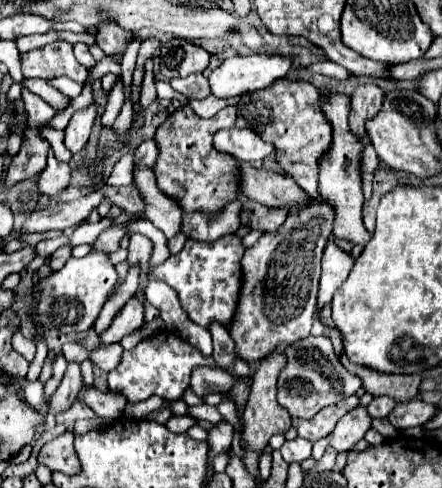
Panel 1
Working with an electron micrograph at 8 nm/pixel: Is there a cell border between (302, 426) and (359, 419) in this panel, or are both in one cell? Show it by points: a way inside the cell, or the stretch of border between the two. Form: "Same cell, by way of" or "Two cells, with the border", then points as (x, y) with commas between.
Two cells, with the border (328, 438), (329, 434), (336, 428), (338, 421), (344, 415), (346, 415), (348, 411), (352, 411), (352, 409), (358, 407), (359, 404)

